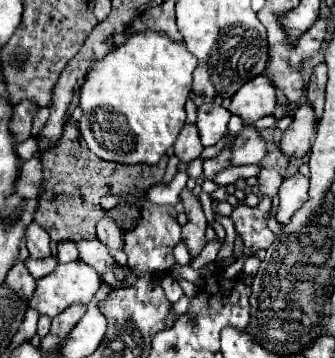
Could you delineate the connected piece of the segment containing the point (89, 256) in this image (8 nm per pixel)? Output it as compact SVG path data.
M82 240L76 246L78 246L78 252L80 252L80 260L90 264L98 274L118 270L114 258L108 254L108 248L104 248L98 240Z

